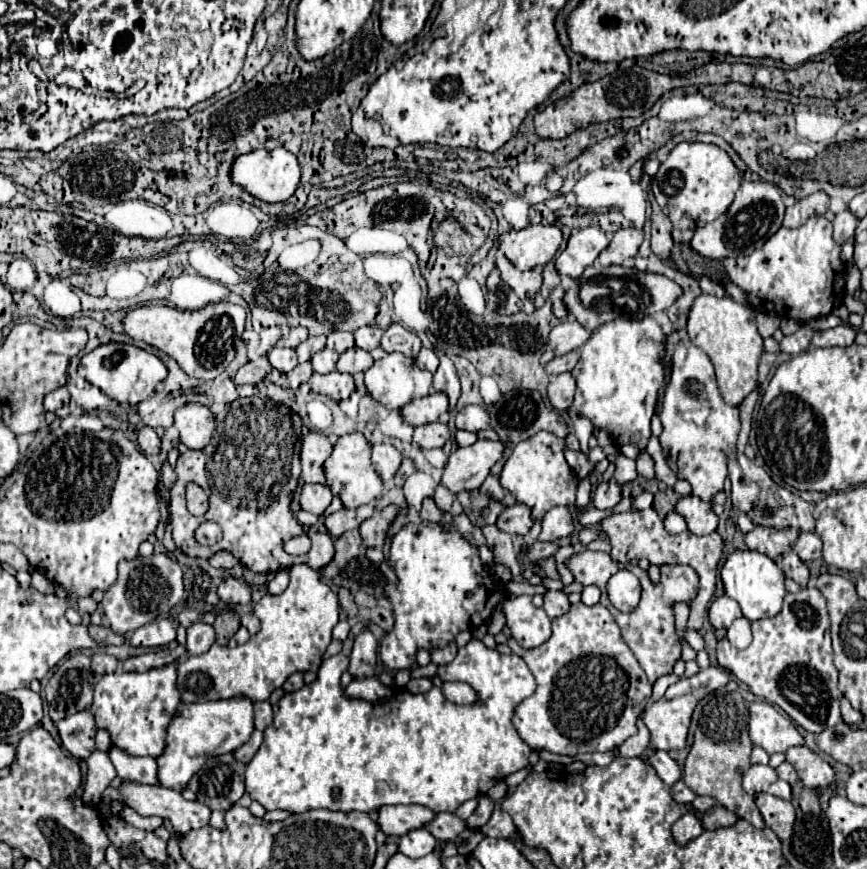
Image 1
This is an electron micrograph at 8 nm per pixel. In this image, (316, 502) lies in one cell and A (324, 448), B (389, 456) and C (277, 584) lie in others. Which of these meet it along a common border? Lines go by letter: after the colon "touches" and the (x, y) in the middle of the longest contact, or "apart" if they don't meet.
A: touches (315, 483)
B: apart
C: apart

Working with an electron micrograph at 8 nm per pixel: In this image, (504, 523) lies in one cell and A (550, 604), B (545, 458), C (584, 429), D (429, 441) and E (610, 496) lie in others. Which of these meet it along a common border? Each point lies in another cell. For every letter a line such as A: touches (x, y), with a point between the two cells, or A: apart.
A: apart
B: touches (527, 506)
C: apart
D: apart
E: apart

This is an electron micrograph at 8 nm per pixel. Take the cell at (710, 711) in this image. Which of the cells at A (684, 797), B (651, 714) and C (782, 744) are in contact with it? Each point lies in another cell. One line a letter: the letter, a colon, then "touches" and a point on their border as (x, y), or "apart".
A: touches (688, 787)
B: touches (716, 690)
C: touches (748, 724)

